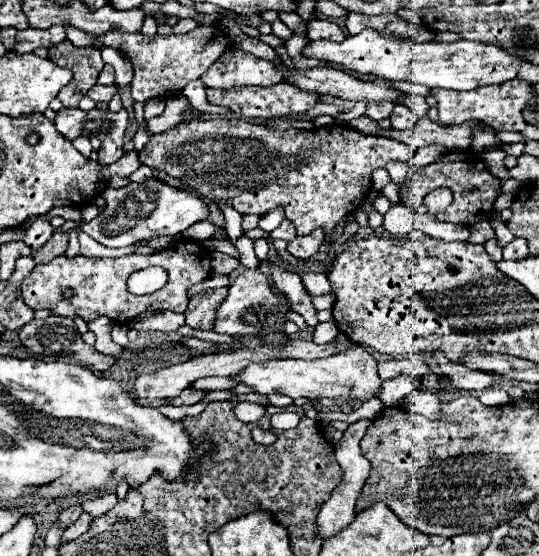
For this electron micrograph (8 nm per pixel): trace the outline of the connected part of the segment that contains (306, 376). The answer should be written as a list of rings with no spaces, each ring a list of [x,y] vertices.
[[[351,344],[347,350],[323,358],[323,360],[273,360],[269,364],[251,364],[249,368],[245,368],[245,372],[233,376],[237,380],[241,380],[243,384],[255,388],[255,392],[259,394],[285,394],[295,398],[309,398],[309,400],[317,400],[317,398],[331,398],[337,402],[337,406],[341,408],[341,412],[349,414],[353,412],[353,402],[359,400],[361,404],[365,404],[371,398],[379,398],[379,390],[381,390],[381,378],[377,374],[377,362],[375,358],[357,344]]]

